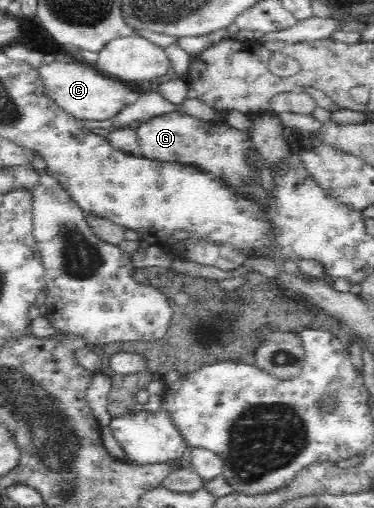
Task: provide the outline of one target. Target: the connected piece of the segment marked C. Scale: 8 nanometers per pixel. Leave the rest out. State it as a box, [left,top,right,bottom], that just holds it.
[35,61,131,122]

